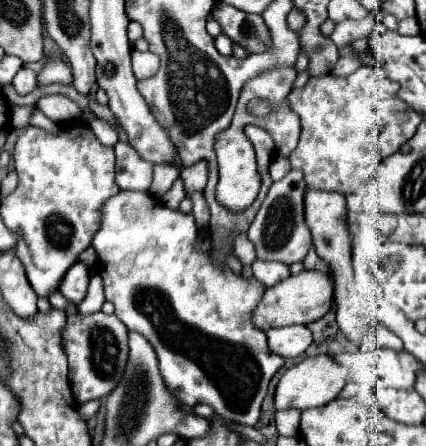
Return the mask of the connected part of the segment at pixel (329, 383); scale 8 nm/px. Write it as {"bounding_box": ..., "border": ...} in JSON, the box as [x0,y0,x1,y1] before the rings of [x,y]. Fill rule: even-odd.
{"bounding_box":[275,355,347,411],"border":[[[329,355],[305,357],[303,361],[295,363],[293,367],[289,367],[281,375],[279,385],[277,385],[277,391],[275,391],[275,407],[277,409],[295,407],[295,409],[303,411],[303,409],[327,405],[329,401],[337,399],[339,391],[345,387],[345,383],[347,383],[345,377],[347,377],[347,369],[341,367],[339,363],[335,363],[333,357],[329,357]]]}

